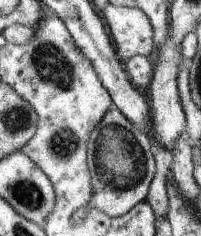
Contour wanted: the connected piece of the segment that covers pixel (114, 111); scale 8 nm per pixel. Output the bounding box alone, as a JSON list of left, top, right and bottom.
[88,104,158,218]

